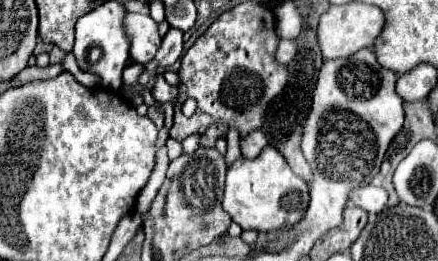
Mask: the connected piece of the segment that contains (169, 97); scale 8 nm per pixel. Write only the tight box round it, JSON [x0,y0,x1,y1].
[151,76,177,104]

